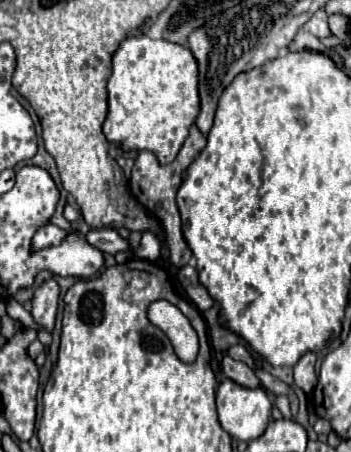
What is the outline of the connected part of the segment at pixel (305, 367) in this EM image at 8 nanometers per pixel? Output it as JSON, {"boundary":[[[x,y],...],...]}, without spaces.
{"boundary":[[[307,352],[293,368],[295,372],[295,384],[305,392],[305,394],[311,394],[313,388],[317,386],[317,374],[313,370],[315,366],[315,354],[313,352]]]}

